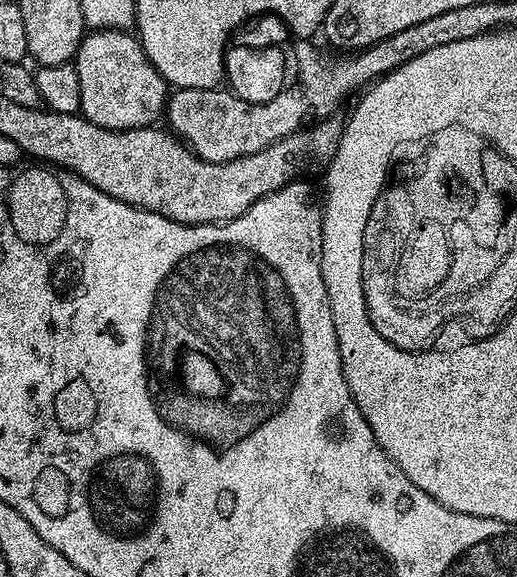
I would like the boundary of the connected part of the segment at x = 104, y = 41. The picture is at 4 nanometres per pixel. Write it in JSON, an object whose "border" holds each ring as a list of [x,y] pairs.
{"border":[[[91,30],[79,43],[75,52],[74,66],[77,76],[81,78],[81,106],[79,112],[89,122],[102,128],[112,128],[122,132],[129,128],[149,128],[155,120],[164,115],[169,95],[169,85],[161,73],[155,69],[153,62],[145,54],[138,35],[127,30]]]}

